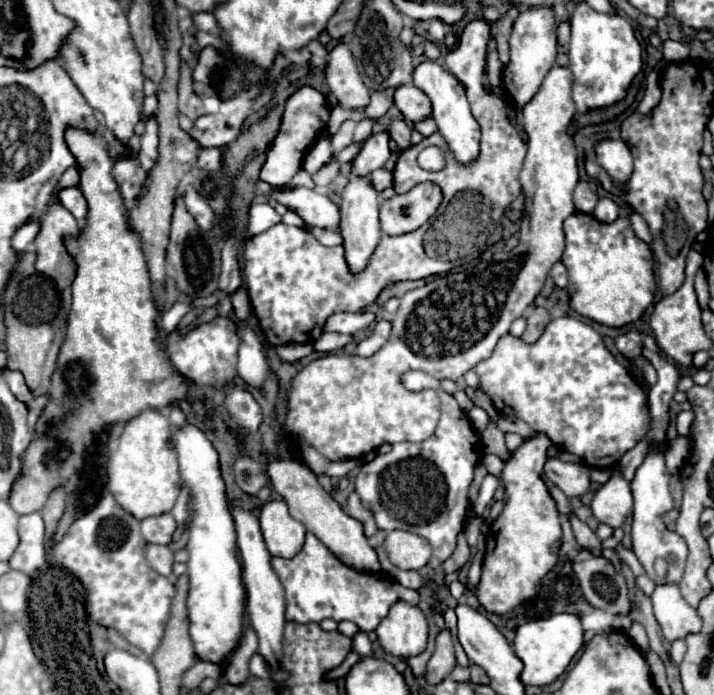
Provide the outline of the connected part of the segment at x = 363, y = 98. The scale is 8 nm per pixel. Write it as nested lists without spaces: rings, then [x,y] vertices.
[[[339,43],[329,51],[323,73],[329,91],[341,107],[357,109],[369,105],[371,91],[363,85],[355,59],[351,55],[351,47],[347,43]]]

